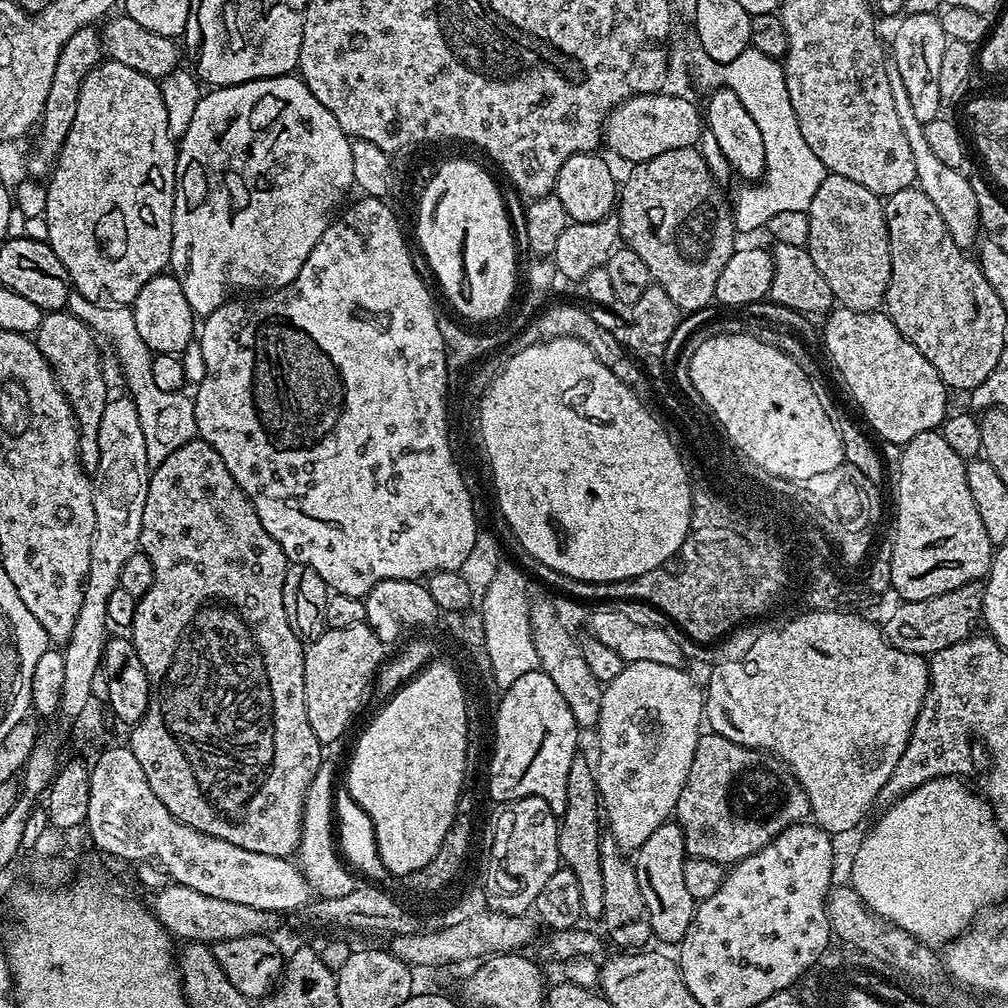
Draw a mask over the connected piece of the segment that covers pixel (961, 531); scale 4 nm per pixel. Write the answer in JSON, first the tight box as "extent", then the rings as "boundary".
{"extent":[890,430,994,601],"boundary":[[[933,430],[918,434],[908,444],[899,449],[900,469],[896,472],[896,529],[890,535],[890,541],[893,544],[893,556],[890,558],[890,578],[892,579],[891,591],[900,595],[901,601],[905,600],[929,600],[938,594],[946,594],[950,590],[958,590],[958,586],[966,586],[983,581],[989,570],[992,568],[992,557],[994,555],[994,545],[990,537],[986,534],[986,529],[982,522],[982,517],[978,514],[978,508],[971,498],[970,488],[967,486],[967,463],[965,457],[959,456],[950,442],[939,431]]]}

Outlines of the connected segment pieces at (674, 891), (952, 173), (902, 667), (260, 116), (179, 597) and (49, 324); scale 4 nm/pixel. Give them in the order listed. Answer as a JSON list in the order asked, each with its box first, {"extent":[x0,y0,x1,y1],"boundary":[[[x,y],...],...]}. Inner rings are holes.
[{"extent":[634,822,697,946],"boundary":[[[667,822],[656,830],[634,852],[634,863],[638,874],[638,887],[646,902],[646,914],[650,914],[652,935],[658,941],[665,940],[672,946],[679,945],[680,939],[690,930],[692,916],[696,913],[697,901],[690,898],[684,873],[684,835],[680,825]]]},{"extent":[894,92,981,249],"boundary":[[[904,92],[894,97],[894,110],[898,110],[898,118],[902,121],[902,130],[906,130],[906,140],[910,142],[910,152],[914,154],[914,166],[916,167],[916,184],[934,202],[938,214],[942,214],[942,222],[950,230],[950,238],[958,242],[962,249],[971,249],[971,244],[977,243],[976,232],[981,227],[978,212],[978,201],[974,196],[969,177],[961,169],[954,166],[946,166],[946,162],[940,161],[930,150],[926,142],[926,130],[922,122],[918,122],[912,107],[908,108],[910,100],[904,100]]]},{"extent":[703,610,928,834],"boundary":[[[808,610],[804,613],[806,613],[805,616],[792,616],[785,619],[784,622],[788,628],[784,628],[784,632],[772,632],[772,636],[764,636],[764,640],[760,640],[760,644],[752,648],[752,656],[748,656],[744,664],[724,664],[720,672],[707,673],[708,686],[706,684],[703,715],[706,717],[707,727],[717,732],[722,738],[730,738],[730,742],[738,742],[747,748],[759,748],[775,759],[784,761],[806,794],[811,819],[825,832],[829,834],[852,832],[863,822],[864,815],[872,808],[872,803],[877,803],[881,790],[898,766],[898,758],[902,758],[910,742],[914,722],[922,710],[928,693],[928,660],[913,652],[898,650],[886,639],[883,631],[877,625],[875,628],[868,621],[871,619],[863,615],[855,612],[821,610]]]},{"extent":[170,75,354,318],"boundary":[[[299,75],[271,76],[265,80],[232,84],[228,88],[213,87],[201,95],[198,110],[194,110],[194,118],[190,118],[190,126],[186,126],[186,134],[179,137],[176,149],[176,197],[172,203],[174,263],[170,268],[171,275],[180,283],[182,294],[186,294],[186,302],[190,302],[197,317],[207,318],[218,306],[225,304],[229,297],[239,293],[236,292],[239,288],[275,290],[285,288],[287,284],[294,282],[294,278],[298,278],[302,262],[310,258],[310,250],[314,250],[318,238],[322,238],[334,219],[334,213],[341,207],[340,199],[348,191],[353,191],[354,162],[350,159],[351,149],[352,140],[342,130],[342,126],[338,126],[338,118],[334,118],[334,114],[330,114],[330,110],[326,110],[326,106],[322,106],[322,102],[318,102],[314,94],[310,94]]]},{"extent":[126,438,322,857],"boundary":[[[199,438],[178,446],[160,465],[151,469],[148,497],[142,512],[139,551],[145,552],[150,558],[154,579],[147,594],[135,601],[130,639],[146,670],[148,709],[139,722],[131,725],[129,732],[132,733],[126,740],[126,747],[138,760],[138,766],[142,766],[144,781],[150,786],[154,798],[158,798],[158,802],[166,806],[166,810],[179,824],[185,824],[207,836],[234,842],[234,846],[242,846],[242,850],[291,857],[300,847],[300,816],[304,813],[306,790],[322,759],[322,745],[314,730],[310,730],[306,714],[305,645],[296,631],[288,625],[286,610],[282,606],[282,582],[290,563],[288,556],[282,546],[278,546],[278,542],[274,542],[274,538],[266,534],[250,498],[238,486],[238,482],[234,482],[230,470],[226,470],[226,462],[222,462],[220,455]]]},{"extent":[34,310,110,473],"boundary":[[[61,310],[47,313],[43,317],[34,333],[34,339],[76,416],[80,434],[80,464],[85,472],[95,473],[99,462],[99,423],[102,422],[104,406],[110,400],[108,384],[104,381],[104,368],[100,365],[100,354],[96,350],[97,337],[72,310]]]}]

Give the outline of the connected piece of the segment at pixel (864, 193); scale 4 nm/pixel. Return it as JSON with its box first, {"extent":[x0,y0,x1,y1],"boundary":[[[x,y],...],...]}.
{"extent":[806,174,892,311],"boundary":[[[828,174],[814,193],[814,202],[810,202],[807,213],[810,238],[806,247],[810,258],[814,258],[814,266],[826,278],[833,301],[850,310],[877,311],[890,286],[892,269],[884,200],[866,190],[866,186],[850,182],[850,178]]]}

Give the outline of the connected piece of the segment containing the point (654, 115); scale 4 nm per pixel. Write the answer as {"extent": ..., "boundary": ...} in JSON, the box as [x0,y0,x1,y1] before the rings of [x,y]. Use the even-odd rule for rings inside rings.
{"extent":[602,90,702,166],"boundary":[[[661,90],[623,100],[604,121],[602,140],[614,155],[635,166],[650,158],[658,158],[658,154],[666,154],[666,150],[693,147],[700,132],[702,136],[701,109],[696,109],[684,96],[671,96],[668,90]]]}

